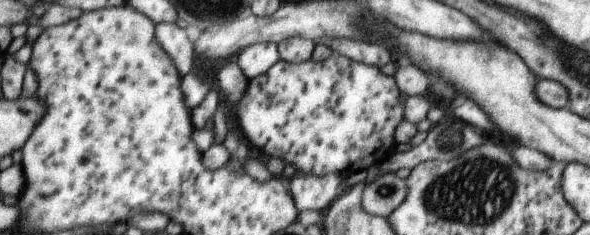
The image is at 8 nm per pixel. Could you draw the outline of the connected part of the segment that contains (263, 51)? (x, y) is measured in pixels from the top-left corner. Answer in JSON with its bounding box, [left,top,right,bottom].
[237,42,282,80]

